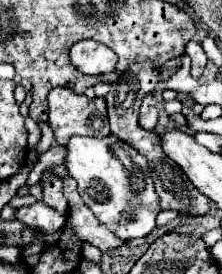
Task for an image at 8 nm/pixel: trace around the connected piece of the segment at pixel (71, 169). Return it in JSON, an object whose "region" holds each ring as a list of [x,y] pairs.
{"region":[[[114,135],[104,139],[74,137],[66,149],[68,157],[64,165],[68,175],[76,179],[80,197],[98,221],[116,235],[122,235],[126,241],[132,237],[146,237],[154,229],[156,215],[160,211],[160,197],[154,189],[146,157]]]}

